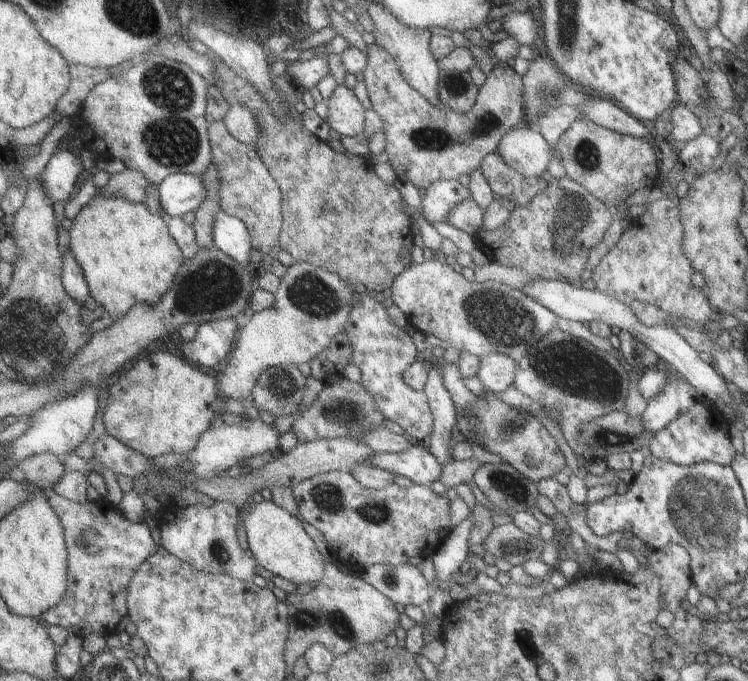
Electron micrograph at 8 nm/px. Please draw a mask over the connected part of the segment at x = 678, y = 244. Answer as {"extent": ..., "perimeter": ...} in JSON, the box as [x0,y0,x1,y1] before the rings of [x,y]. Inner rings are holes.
{"extent":[591,194,713,327],"perimeter":[[[664,194],[655,201],[649,201],[647,205],[648,208],[643,216],[635,220],[629,219],[628,229],[624,231],[616,245],[610,248],[608,254],[593,268],[591,279],[594,282],[594,290],[627,305],[635,300],[653,304],[666,315],[688,319],[704,327],[710,321],[713,308],[708,297],[698,287],[694,287],[690,281],[694,276],[695,268],[691,260],[684,254],[685,226],[681,221],[680,207]]]}

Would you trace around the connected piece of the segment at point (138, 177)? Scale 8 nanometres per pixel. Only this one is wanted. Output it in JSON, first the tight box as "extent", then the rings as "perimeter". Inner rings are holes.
{"extent":[98,168,151,203],"perimeter":[[[126,168],[113,174],[109,183],[104,188],[98,189],[98,194],[103,192],[107,197],[117,196],[132,202],[144,203],[151,184],[151,180],[140,171]]]}

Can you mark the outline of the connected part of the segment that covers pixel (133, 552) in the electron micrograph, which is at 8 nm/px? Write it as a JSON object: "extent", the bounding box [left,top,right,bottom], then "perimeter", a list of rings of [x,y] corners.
{"extent":[41,493,162,637],"perimeter":[[[51,493],[50,499],[67,533],[71,584],[63,602],[41,620],[63,626],[70,634],[86,637],[98,633],[109,637],[117,633],[120,622],[130,612],[129,587],[136,571],[162,548],[162,540],[161,544],[156,542],[148,522],[130,520],[110,500],[79,504],[55,493]]]}

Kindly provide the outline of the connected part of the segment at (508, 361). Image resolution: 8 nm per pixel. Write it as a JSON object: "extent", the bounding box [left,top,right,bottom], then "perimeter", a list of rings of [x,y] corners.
{"extent":[476,353,517,393],"perimeter":[[[492,353],[480,357],[476,374],[486,391],[500,393],[512,387],[517,375],[517,362],[502,353]]]}

